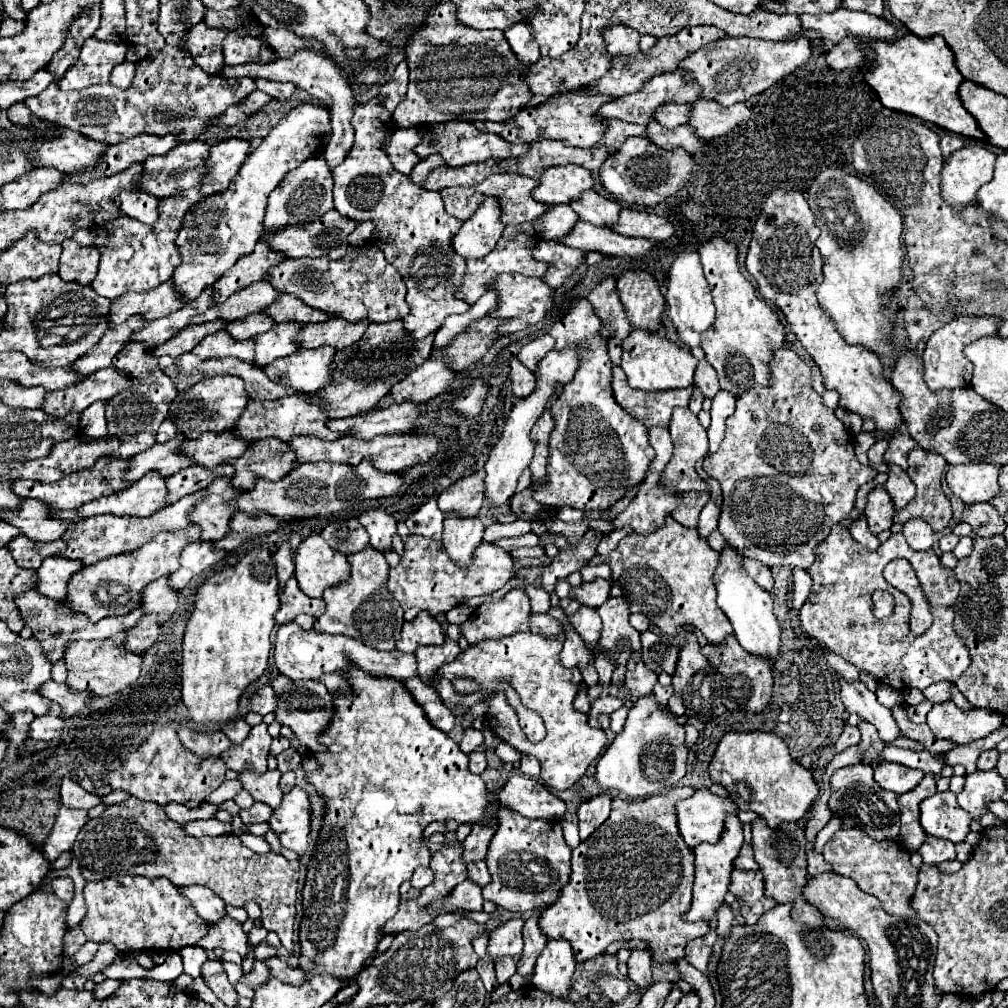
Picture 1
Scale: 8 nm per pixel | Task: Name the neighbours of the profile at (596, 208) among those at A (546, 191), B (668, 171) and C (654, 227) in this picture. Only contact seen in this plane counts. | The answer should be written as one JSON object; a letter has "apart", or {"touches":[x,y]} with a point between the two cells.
{"A":{"touches":[580,195]},"B":{"touches":[615,199]},"C":{"touches":[618,218]}}

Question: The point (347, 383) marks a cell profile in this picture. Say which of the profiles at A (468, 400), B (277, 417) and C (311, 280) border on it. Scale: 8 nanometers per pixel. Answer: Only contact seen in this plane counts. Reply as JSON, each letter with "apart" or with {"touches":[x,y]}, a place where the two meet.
{"A":"apart","B":{"touches":[323,400]},"C":{"touches":[386,321]}}

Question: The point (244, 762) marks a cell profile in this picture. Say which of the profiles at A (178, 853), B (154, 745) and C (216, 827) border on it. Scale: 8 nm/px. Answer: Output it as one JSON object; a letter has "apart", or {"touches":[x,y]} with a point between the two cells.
{"A":"apart","B":{"touches":[223,762]},"C":"apart"}

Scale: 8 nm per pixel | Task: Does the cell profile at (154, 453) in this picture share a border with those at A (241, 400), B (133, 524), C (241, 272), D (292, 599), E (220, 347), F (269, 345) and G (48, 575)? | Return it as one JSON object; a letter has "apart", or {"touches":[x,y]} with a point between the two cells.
{"A":{"touches":[184,435]},"B":"apart","C":"apart","D":"apart","E":"apart","F":"apart","G":"apart"}

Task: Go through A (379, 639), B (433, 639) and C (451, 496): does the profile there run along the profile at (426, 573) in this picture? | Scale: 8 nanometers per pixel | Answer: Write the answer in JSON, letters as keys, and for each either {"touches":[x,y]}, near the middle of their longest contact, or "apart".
{"A":{"touches":[393,595]},"B":{"touches":[419,612]},"C":"apart"}

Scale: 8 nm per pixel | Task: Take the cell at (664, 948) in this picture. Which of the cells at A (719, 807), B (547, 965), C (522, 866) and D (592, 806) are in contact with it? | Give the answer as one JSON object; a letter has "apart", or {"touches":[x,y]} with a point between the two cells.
{"A":{"touches":[676,820]},"B":{"touches":[569,945]},"C":{"touches":[566,885]},"D":{"touches":[603,822]}}

